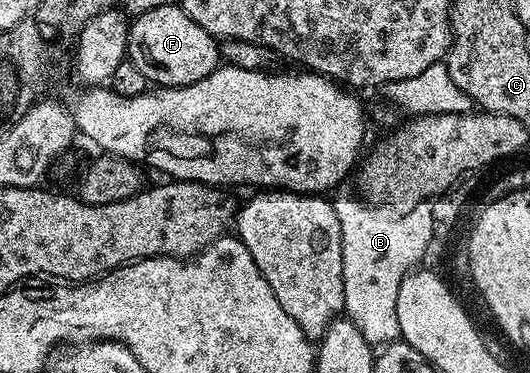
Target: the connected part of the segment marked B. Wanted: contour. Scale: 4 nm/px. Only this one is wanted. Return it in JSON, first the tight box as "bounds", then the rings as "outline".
{"bounds":[333,194,434,348],"outline":[[[342,194],[339,198],[333,199],[336,216],[340,220],[340,236],[342,237],[342,271],[344,272],[344,304],[346,305],[344,314],[352,324],[356,324],[356,328],[360,328],[364,340],[368,340],[375,348],[381,348],[391,342],[399,341],[400,320],[396,320],[396,296],[400,296],[402,281],[421,263],[418,261],[425,256],[426,249],[434,242],[432,208],[429,201],[424,201],[408,212],[387,212],[361,197],[355,197]]]}

